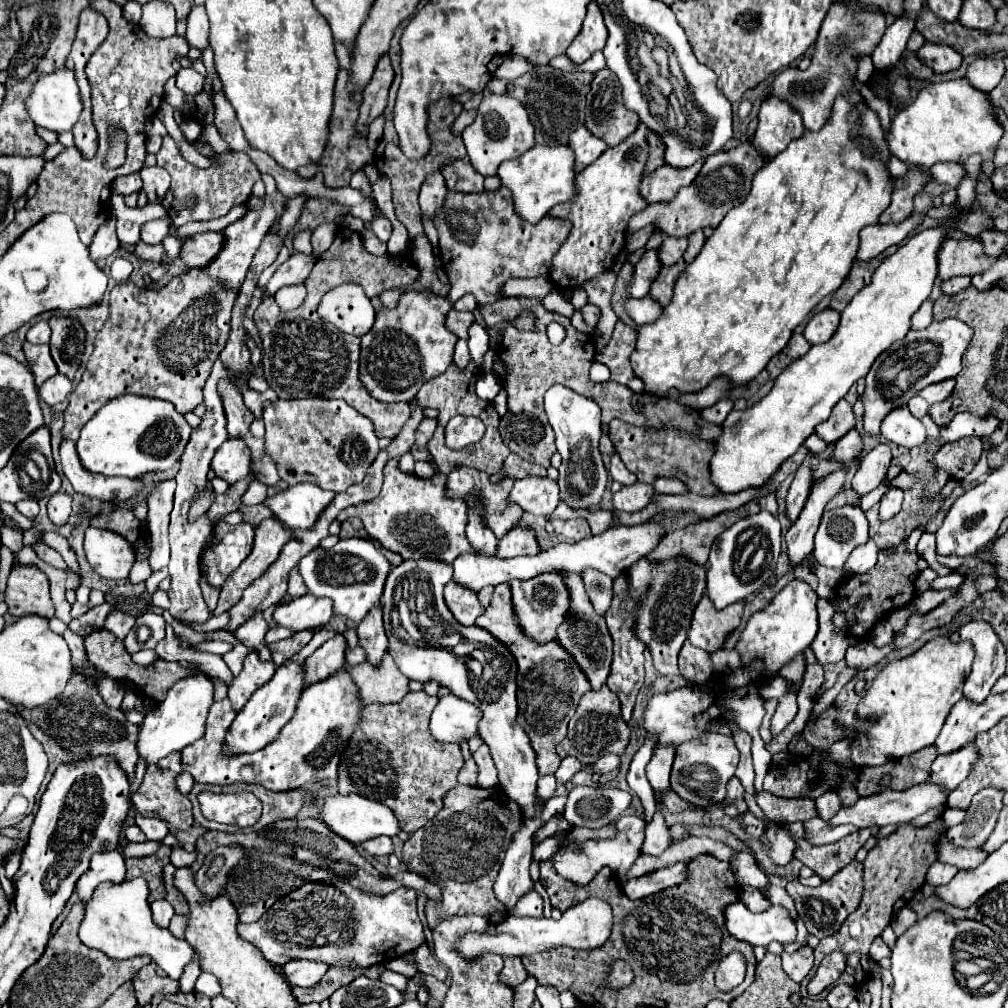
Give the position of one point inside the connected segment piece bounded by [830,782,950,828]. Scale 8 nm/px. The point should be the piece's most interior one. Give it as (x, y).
(895, 806)

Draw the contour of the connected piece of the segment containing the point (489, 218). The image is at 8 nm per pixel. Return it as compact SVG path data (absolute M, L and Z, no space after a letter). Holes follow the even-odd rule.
M508 188L480 194L450 192L444 208L434 218L434 226L440 234L440 256L452 286L448 298L456 302L470 292L478 304L498 302L510 278L550 276L552 258L572 230L570 220L552 216L544 216L538 224L530 226L530 222L524 222L516 214ZM462 222L466 222L466 226Z

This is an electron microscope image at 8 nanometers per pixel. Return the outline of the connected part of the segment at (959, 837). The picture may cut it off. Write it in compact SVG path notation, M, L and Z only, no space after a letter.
M984 788L980 794L972 798L972 804L968 806L968 814L962 824L952 826L946 832L946 838L962 848L978 848L982 846L988 836L992 834L1000 810L1004 808L1004 790L998 788Z

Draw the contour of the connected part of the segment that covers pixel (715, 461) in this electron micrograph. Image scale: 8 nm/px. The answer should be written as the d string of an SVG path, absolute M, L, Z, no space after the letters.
M948 220L944 226L914 234L876 268L872 282L842 310L840 326L828 342L814 344L806 356L794 360L758 404L728 414L712 458L712 482L722 492L762 486L798 450L804 438L814 432L816 424L830 416L830 410L846 396L850 386L868 374L872 362L908 334L910 318L928 300L938 278L938 252L948 238L948 230L956 228L956 222Z

